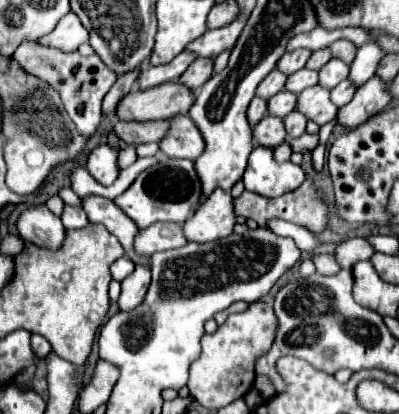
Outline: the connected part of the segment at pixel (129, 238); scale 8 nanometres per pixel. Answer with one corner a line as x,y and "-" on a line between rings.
87,197
87,199
83,199
83,209
91,223
103,225
111,235
115,235
119,239
119,243
125,249
125,255
135,265
145,263
145,267
149,267
149,257
137,255
137,251
133,251
133,239
137,237
139,227
113,201
103,199
103,197

